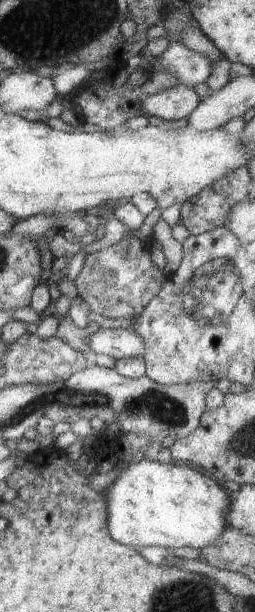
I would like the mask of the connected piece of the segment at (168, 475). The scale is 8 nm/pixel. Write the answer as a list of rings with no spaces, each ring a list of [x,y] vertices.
[[[137,457],[130,462],[122,462],[117,467],[120,476],[112,486],[101,492],[107,499],[107,528],[115,542],[134,548],[151,545],[172,550],[183,547],[204,549],[215,544],[228,528],[232,528],[227,522],[231,497],[222,490],[218,481],[201,474],[190,465],[160,463]]]

